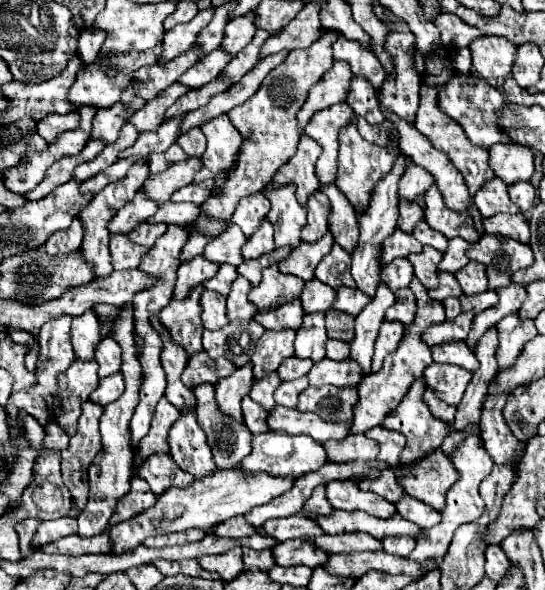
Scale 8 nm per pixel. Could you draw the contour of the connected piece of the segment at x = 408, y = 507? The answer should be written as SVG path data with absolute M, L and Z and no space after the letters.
M404 495L398 503L396 503L396 509L400 513L400 517L416 523L418 527L422 529L430 529L434 527L436 523L440 523L440 513L434 511L432 507L428 507L426 503L420 503L418 499L412 499L408 495Z

